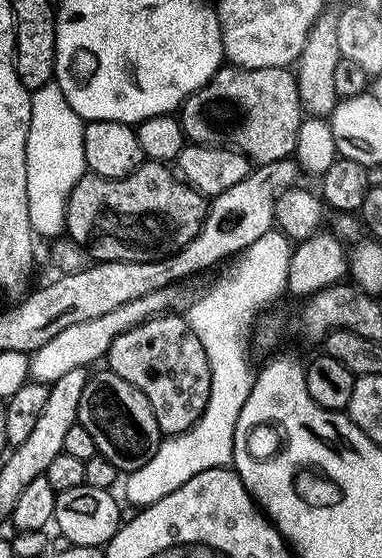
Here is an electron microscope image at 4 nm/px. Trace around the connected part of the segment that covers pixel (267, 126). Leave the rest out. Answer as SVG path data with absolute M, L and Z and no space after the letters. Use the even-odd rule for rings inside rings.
M222 67L182 106L182 124L189 138L211 139L221 147L231 146L261 165L295 154L301 120L298 83L291 68Z

